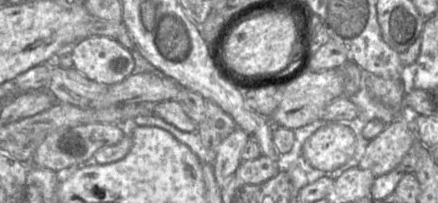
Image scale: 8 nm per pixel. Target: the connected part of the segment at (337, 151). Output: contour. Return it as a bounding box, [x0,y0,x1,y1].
[302,122,356,172]

